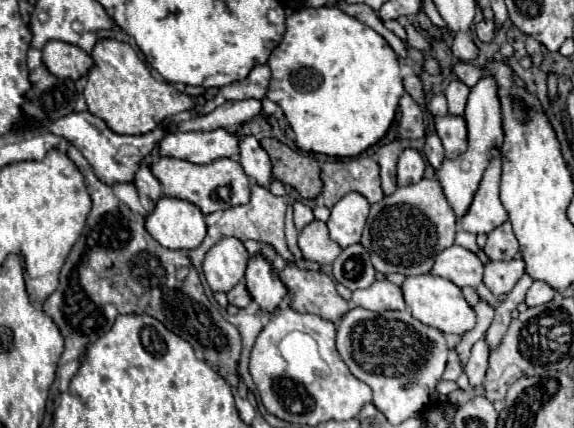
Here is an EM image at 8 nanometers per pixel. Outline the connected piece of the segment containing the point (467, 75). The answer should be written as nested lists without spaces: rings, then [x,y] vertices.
[[[457,62],[455,66],[451,66],[451,72],[453,72],[461,82],[465,82],[467,86],[475,86],[477,80],[485,74],[483,68],[473,66],[473,64],[469,64],[469,62]]]

